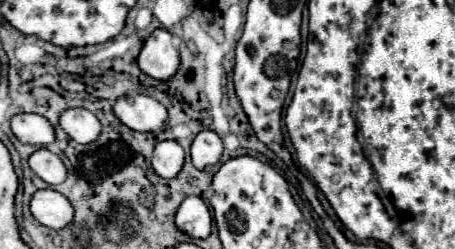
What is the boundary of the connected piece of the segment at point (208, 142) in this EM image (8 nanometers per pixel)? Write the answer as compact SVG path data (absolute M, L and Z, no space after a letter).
M203 130L203 132L199 132L195 136L195 140L191 144L193 166L197 170L203 170L207 166L213 166L213 164L219 162L221 152L223 152L221 138L215 132L211 132L211 130Z

